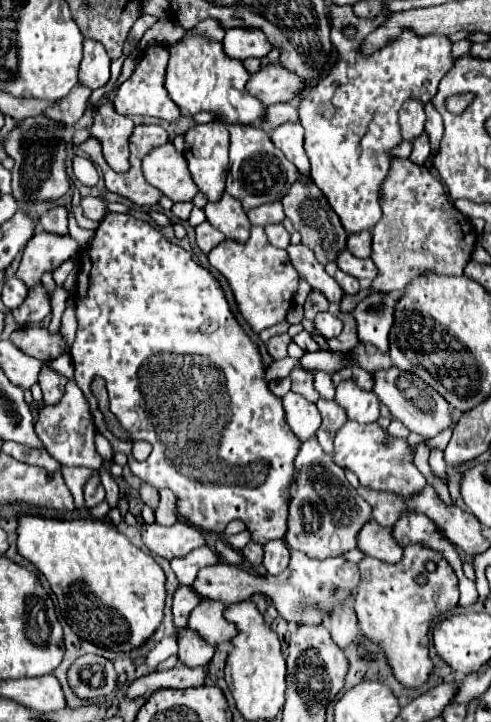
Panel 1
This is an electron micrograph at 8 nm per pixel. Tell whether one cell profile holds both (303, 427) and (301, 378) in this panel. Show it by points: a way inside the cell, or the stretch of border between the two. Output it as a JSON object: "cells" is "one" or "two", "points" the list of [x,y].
{"cells":"two","points":[[291,390],[294,393],[299,393],[308,401],[311,401],[312,403],[316,404]]}

